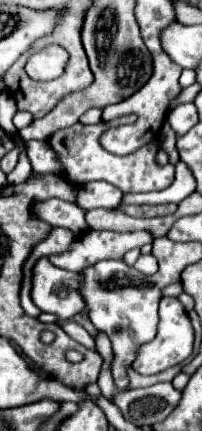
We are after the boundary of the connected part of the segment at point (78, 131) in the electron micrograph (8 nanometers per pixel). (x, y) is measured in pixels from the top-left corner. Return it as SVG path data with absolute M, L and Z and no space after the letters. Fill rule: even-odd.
M125 115L113 121L99 121L95 125L83 125L83 123L73 123L67 129L59 129L49 137L49 145L61 165L61 169L65 171L65 179L75 185L81 187L89 181L109 181L115 187L119 187L123 193L141 193L141 191L159 191L165 189L173 183L173 165L159 165L155 161L157 149L159 149L159 141L151 141L149 145L129 153L129 155L111 155L105 149L101 149L99 145L99 135L103 133L103 129L109 129L111 125L123 125L123 123L133 123L135 115Z

